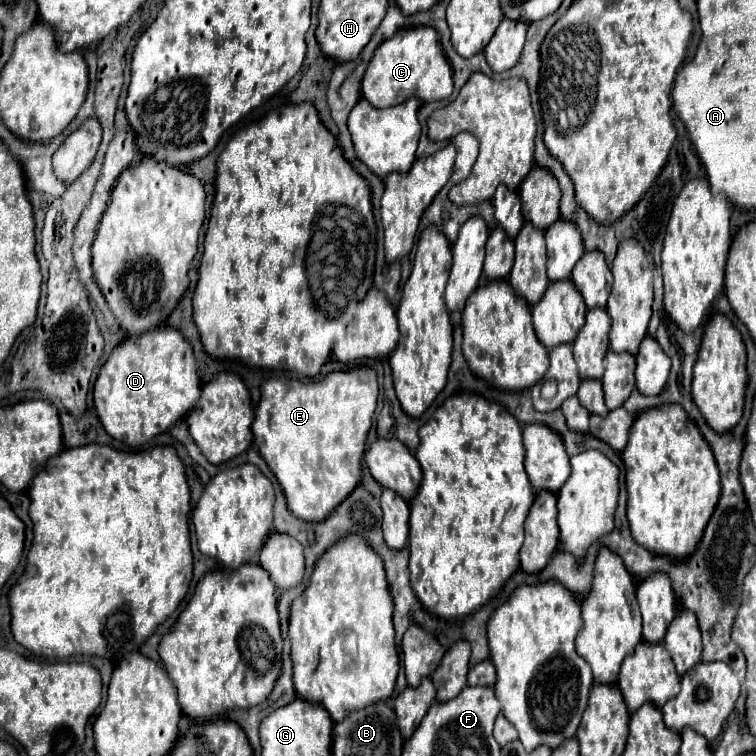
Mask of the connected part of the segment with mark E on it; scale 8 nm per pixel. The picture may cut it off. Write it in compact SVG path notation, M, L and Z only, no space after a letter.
M356 367L352 371L328 373L320 381L280 383L280 379L270 379L260 391L262 399L252 425L254 443L282 485L288 509L302 521L324 521L360 485L366 435L378 403L376 373L370 367Z

